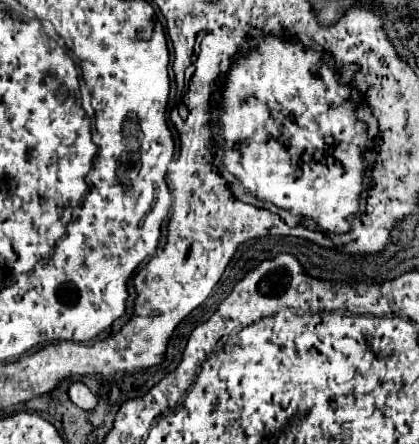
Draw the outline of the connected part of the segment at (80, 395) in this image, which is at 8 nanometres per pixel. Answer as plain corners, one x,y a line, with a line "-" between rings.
79,381
77,383
71,383
69,397
83,411
93,411
97,407
97,397
83,383
79,383

